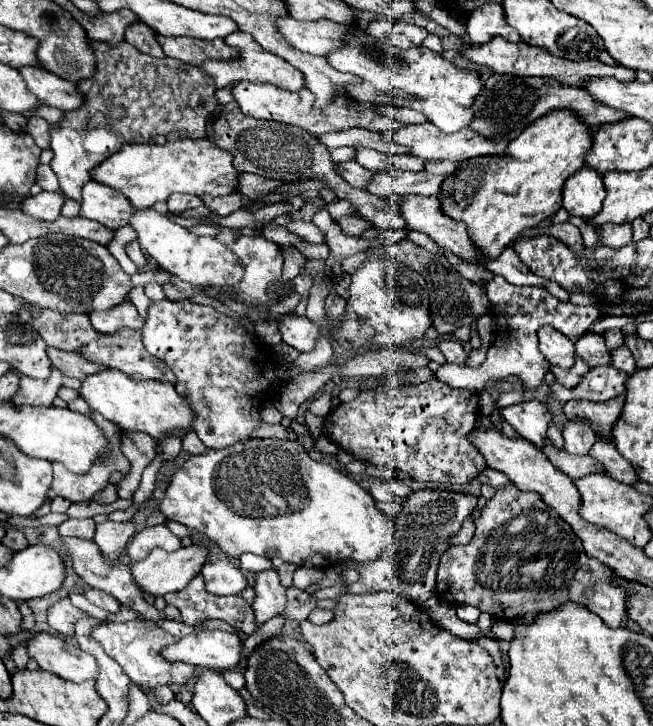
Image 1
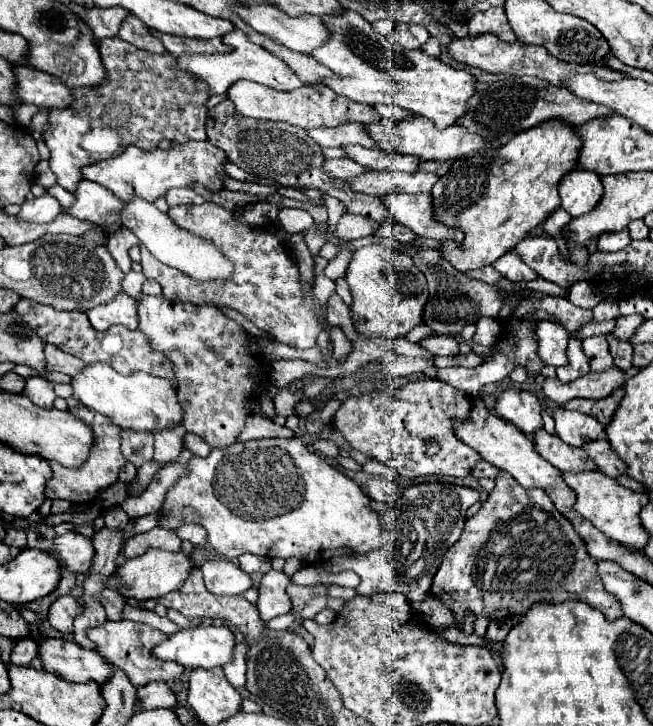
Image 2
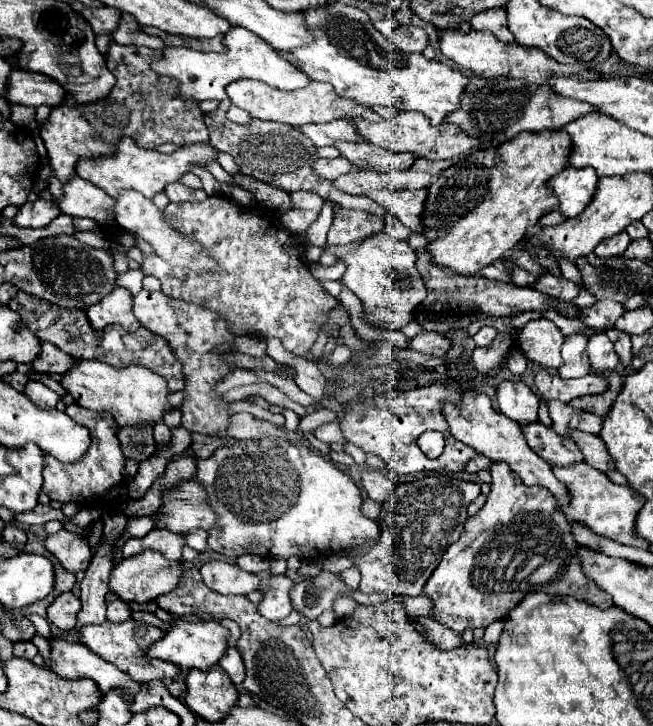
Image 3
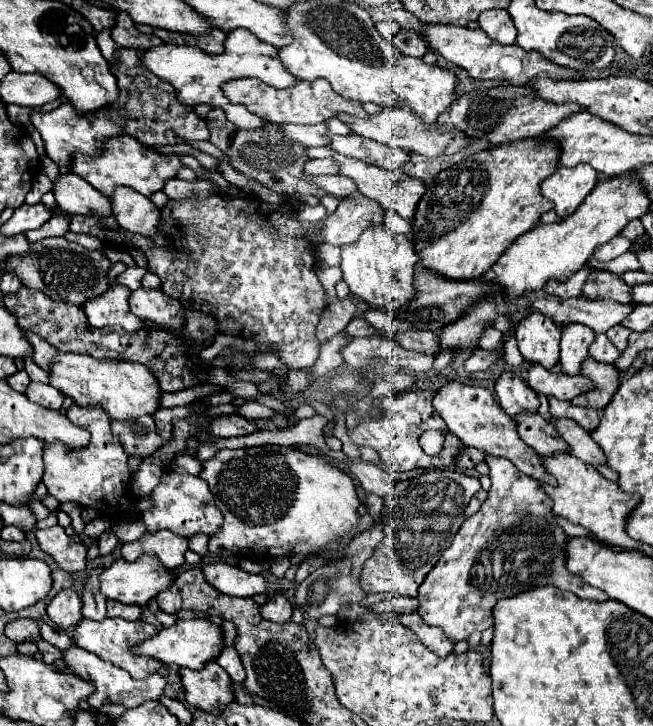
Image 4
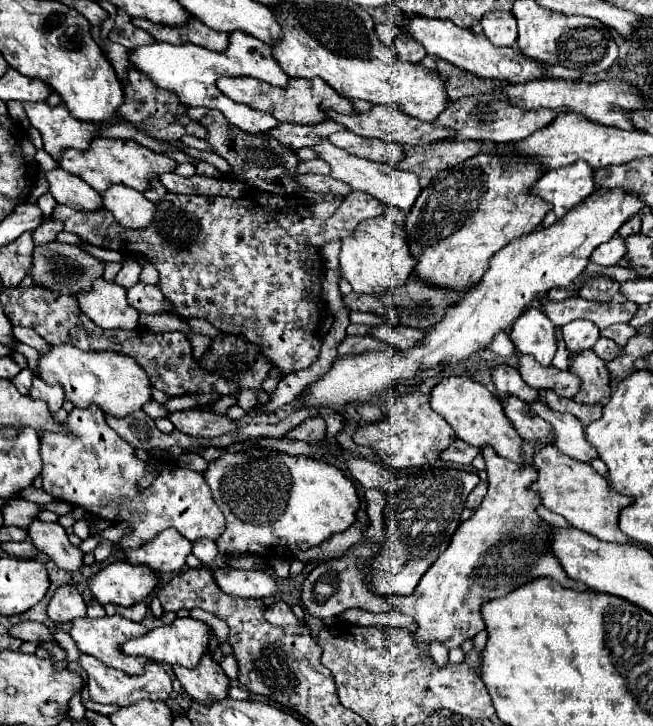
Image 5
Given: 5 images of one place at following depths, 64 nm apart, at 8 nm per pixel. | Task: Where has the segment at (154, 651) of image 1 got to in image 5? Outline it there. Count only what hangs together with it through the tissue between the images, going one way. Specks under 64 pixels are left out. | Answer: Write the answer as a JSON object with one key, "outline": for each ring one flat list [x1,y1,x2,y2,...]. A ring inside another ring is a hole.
{"outline":[[102,616,102,618,76,618,72,620,72,628,70,628,70,636,74,638,76,646,84,652,84,654,90,654,94,658,98,658,100,662,104,662,106,666,112,666,112,668,118,668,126,674,136,674,136,672,142,672,142,664,144,664,144,658,136,658,136,656,126,656,124,652,120,652,120,644,130,640,130,638,136,638,136,636,142,636,144,632,148,632,146,626,138,624,138,622,132,622,124,616]]}

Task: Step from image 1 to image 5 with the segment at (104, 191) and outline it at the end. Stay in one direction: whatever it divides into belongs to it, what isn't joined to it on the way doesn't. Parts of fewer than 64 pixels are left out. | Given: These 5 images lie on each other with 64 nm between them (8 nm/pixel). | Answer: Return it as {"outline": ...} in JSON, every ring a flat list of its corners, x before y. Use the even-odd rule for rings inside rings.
{"outline":[[54,168,54,170,38,170,38,178,48,182,48,192,56,198,56,202,72,206,72,208,82,208,82,210,96,210,102,206,100,194,90,188,86,182,82,182,78,176]]}

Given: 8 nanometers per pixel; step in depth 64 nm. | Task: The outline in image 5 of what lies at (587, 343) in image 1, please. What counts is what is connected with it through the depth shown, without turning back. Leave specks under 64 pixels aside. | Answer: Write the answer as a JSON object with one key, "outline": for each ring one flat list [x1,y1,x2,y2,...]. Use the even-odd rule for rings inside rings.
{"outline":[[600,338,596,344,594,344,594,352,602,358,602,360,612,360,612,358,616,358,620,352,622,352,624,348,622,346,618,346,614,340,610,340,610,338]]}

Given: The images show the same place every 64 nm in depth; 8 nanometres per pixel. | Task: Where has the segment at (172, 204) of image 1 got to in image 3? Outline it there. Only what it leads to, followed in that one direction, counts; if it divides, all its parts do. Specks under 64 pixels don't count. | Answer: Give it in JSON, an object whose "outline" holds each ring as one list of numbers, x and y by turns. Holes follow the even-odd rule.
{"outline":[[170,182,166,188,164,188,166,196,170,198,170,202,186,202,186,200,204,200,208,194,204,190,194,190,194,188,188,188,184,186,182,182]]}

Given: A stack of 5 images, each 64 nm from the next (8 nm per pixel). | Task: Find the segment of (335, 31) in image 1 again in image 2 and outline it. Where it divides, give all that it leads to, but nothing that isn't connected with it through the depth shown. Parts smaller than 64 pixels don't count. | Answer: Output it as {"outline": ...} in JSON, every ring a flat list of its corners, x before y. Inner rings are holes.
{"outline":[[240,4,240,6,234,6,232,12,236,16,240,16,240,20,246,22,256,32,272,38,276,44,286,46,294,52,310,52,310,50,318,48,320,44,324,44,324,40,328,38,326,28,318,16,296,16,296,18,292,18,292,16,280,12,272,4]]}

